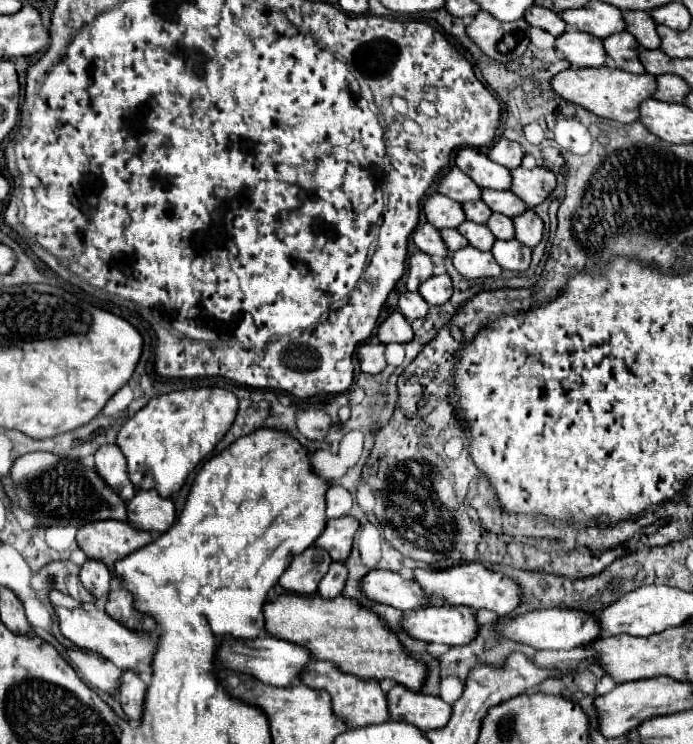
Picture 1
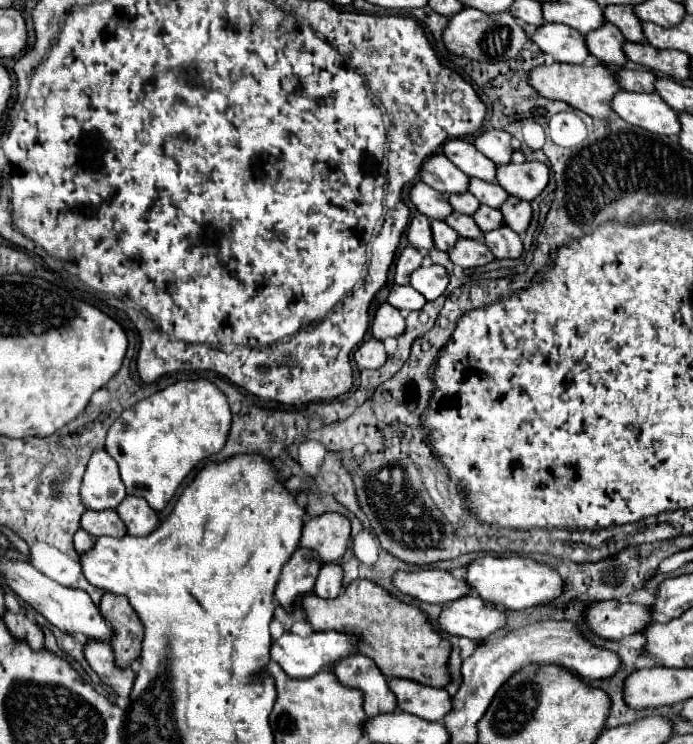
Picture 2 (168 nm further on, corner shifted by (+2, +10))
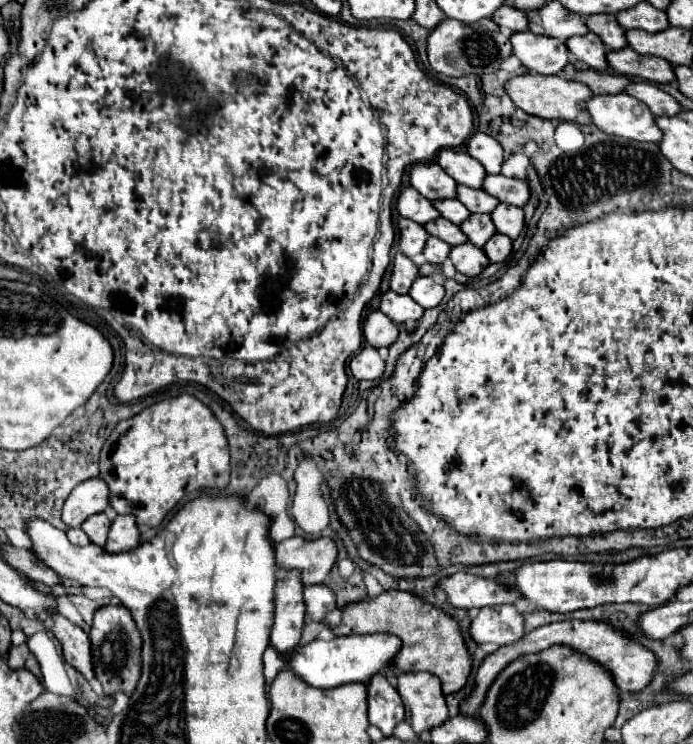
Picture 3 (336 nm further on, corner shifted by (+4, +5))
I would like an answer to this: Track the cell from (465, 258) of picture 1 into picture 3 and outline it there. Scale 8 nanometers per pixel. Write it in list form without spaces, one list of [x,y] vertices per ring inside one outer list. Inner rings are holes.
[[[463,243],[463,245],[455,245],[451,249],[451,261],[455,265],[455,269],[467,277],[475,277],[479,275],[487,265],[489,259],[485,255],[485,251],[473,243]]]

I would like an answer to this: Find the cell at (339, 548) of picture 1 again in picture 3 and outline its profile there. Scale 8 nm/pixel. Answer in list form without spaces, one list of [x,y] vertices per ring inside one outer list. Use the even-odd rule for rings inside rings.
[[[291,537],[281,541],[275,553],[281,571],[301,569],[303,583],[323,583],[325,575],[337,561],[337,543],[331,537]]]

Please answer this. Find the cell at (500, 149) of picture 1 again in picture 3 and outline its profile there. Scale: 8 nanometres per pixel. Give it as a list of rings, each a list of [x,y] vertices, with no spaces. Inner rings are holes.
[[[477,131],[469,145],[467,151],[471,157],[475,157],[487,173],[499,173],[501,171],[501,163],[503,163],[503,147],[499,145],[499,141],[495,141],[493,137],[489,137],[487,133]]]

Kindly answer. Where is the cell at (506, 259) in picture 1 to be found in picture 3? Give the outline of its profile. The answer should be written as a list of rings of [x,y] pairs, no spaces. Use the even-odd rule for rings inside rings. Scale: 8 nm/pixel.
[[[495,233],[487,243],[485,243],[485,253],[489,257],[491,263],[501,263],[509,257],[511,249],[513,249],[513,241],[501,233]]]

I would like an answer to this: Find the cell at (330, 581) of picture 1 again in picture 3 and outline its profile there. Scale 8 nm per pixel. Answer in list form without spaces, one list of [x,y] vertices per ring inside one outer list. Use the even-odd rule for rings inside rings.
[[[323,583],[321,585],[307,585],[303,597],[305,597],[307,613],[311,615],[313,621],[323,621],[327,613],[337,609],[335,591]]]

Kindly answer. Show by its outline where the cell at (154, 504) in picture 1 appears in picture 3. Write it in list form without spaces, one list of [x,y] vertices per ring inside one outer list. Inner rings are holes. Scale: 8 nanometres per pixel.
[[[117,515],[111,525],[105,549],[109,553],[121,553],[127,549],[135,549],[139,545],[139,539],[141,539],[141,531],[133,515]]]

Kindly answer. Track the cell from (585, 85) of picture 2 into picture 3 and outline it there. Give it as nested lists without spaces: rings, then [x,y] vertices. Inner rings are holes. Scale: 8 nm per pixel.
[[[525,73],[519,77],[513,77],[507,85],[505,85],[509,97],[513,99],[513,103],[517,107],[521,107],[523,111],[543,117],[543,119],[559,119],[559,121],[573,121],[577,125],[589,125],[591,117],[589,111],[585,109],[585,101],[589,97],[593,97],[593,93],[589,93],[589,87],[581,85],[579,81],[567,81],[559,75],[537,75],[537,73]]]

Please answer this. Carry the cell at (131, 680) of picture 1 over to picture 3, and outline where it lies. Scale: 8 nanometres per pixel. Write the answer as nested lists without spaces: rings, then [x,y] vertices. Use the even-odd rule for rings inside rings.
[[[53,613],[51,617],[53,617],[51,631],[55,633],[55,637],[63,645],[65,661],[71,667],[75,667],[87,681],[93,681],[95,673],[93,673],[93,657],[91,657],[89,635],[81,627],[73,625],[69,619],[65,619],[59,613]]]

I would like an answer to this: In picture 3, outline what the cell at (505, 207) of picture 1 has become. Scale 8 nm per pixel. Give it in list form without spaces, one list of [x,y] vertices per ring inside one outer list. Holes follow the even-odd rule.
[[[457,185],[457,199],[471,211],[471,213],[493,213],[499,201],[485,193],[485,189],[473,189],[465,185]]]

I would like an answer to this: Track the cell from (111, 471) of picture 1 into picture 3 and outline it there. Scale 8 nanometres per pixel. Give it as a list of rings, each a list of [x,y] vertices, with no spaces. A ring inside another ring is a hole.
[[[93,477],[77,485],[65,505],[63,505],[63,521],[69,527],[79,527],[87,517],[101,513],[109,507],[109,487],[101,477]]]

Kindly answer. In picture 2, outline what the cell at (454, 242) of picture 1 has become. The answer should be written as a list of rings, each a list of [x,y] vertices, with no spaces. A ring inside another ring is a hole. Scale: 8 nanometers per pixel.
[[[431,220],[431,230],[433,230],[433,242],[435,242],[435,248],[437,250],[443,250],[443,252],[449,252],[455,242],[457,242],[457,234],[453,232],[453,228],[449,228],[443,220]]]

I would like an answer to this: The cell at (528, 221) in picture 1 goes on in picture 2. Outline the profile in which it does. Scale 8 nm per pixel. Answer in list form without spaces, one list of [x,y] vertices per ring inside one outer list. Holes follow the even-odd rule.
[[[511,198],[499,208],[503,214],[503,220],[509,228],[513,228],[517,234],[523,234],[531,222],[531,206],[529,202],[523,202],[519,198]]]

